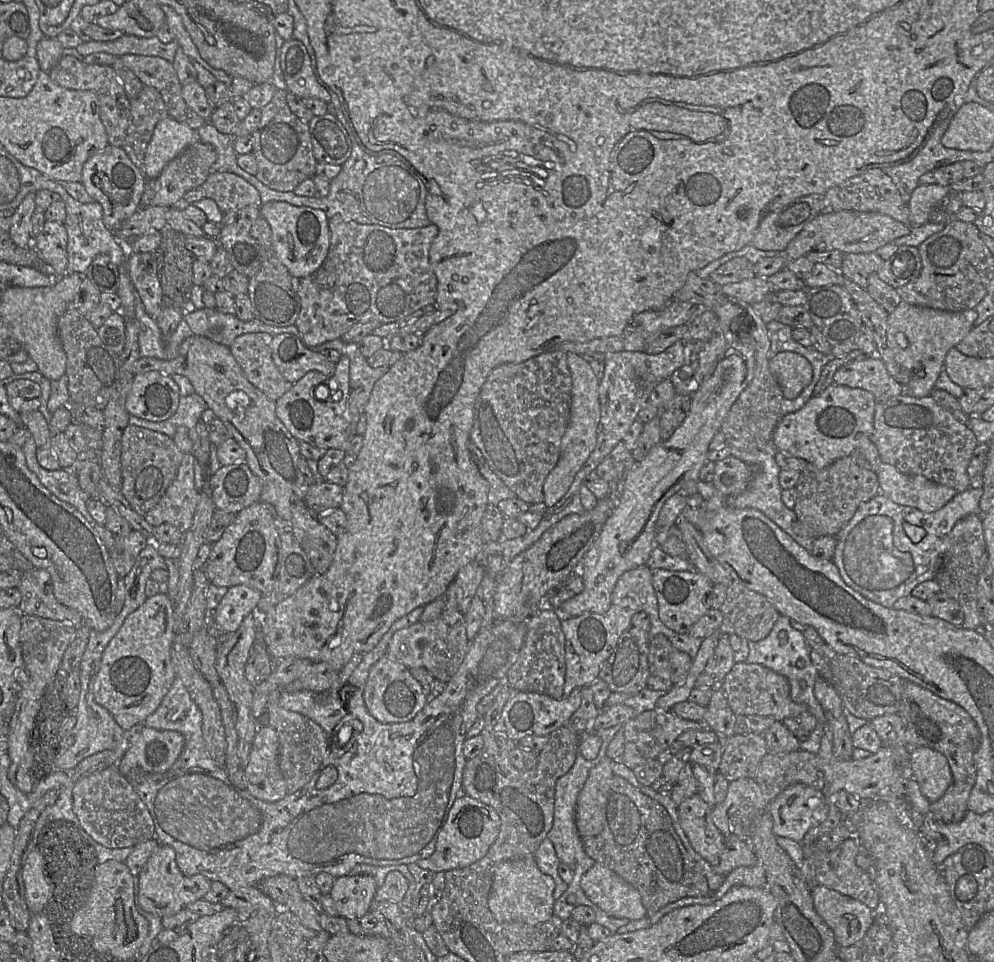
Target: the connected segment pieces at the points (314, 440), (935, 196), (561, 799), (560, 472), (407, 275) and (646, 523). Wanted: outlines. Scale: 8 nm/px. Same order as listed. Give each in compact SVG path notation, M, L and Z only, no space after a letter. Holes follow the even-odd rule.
M342 355L331 376L338 382L342 397L338 401L320 399L315 389L321 384L331 385L331 379L317 370L311 370L293 384L291 389L281 396L276 403L276 414L287 430L299 441L307 442L319 448L337 448L347 451L351 441L350 414L348 402L350 396L350 360Z
M937 183L918 185L908 202L910 226L928 223L932 209L946 200L949 193L949 187Z
M615 725L608 729L593 730L593 732L597 734L602 740L602 745L597 757L591 760L587 760L578 751L575 763L572 768L565 775L558 779L555 789L553 825L547 836L548 839L553 843L556 855L559 860L566 863L574 870L574 875L571 882L568 883L568 888L565 890L565 892L561 895L560 898L555 900L553 914L562 920L566 920L568 918L571 918L571 913L576 906L586 905L591 907L595 912L595 922L602 926L605 926L612 933L616 933L619 927L627 924L629 919L617 918L608 915L606 912L604 912L598 906L592 903L583 892L580 884L581 878L594 865L596 861L592 859L584 850L581 837L579 836L576 827L575 812L577 798L579 797L580 791L588 778L590 770L597 766L605 757L607 757L606 752L608 745L621 728L622 725ZM570 894L576 895L576 901L573 905L568 903L567 901L567 898Z
M567 352L567 364L572 378L570 417L568 426L561 439L558 462L546 477L543 485L544 503L547 508L554 506L567 493L576 474L594 450L601 418L599 400L600 380L593 372L590 363L582 355Z
M336 214L328 219L330 246L322 265L311 275L300 279L298 294L301 309L296 327L308 347L341 338L353 325L368 321L390 323L407 322L408 316L427 305L434 305L437 277L430 265L429 250L438 234L438 227L430 224L420 228L388 228L376 224L360 224Z
M730 342L723 358L718 362L711 377L703 381L692 395L692 405L683 424L666 441L654 446L645 458L636 462L627 477L618 505L604 525L599 537L582 559L582 579L584 590L563 602L557 614L564 618L576 617L586 612L604 613L612 605L611 594L620 578L628 570L647 564L656 545L657 521L665 502L688 482L698 482L701 469L708 462L709 445L729 414L740 394L749 386L755 370L755 350L748 344Z

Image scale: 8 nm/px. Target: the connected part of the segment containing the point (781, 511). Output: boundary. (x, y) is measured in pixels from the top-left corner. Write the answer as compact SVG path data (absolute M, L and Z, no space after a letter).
M772 439L759 451L745 451L736 446L729 447L731 448L732 456L755 468L755 475L746 490L727 499L726 506L733 508L754 508L761 511L784 532L786 532L796 543L805 548L808 552L812 553L815 538L803 537L794 531L793 524L798 520L798 518L794 509L791 510L787 508L782 500L783 488L779 481L781 468L775 460L775 455L778 450Z

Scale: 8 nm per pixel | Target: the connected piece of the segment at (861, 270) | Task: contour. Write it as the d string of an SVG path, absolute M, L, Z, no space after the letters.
M877 252L846 253L840 272L845 278L866 289L870 274L876 273L884 261Z

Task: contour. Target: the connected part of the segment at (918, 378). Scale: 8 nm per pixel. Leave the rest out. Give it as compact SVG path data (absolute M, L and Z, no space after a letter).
M901 301L889 315L887 342L894 353L895 361L910 373L905 393L916 398L931 394L941 373L947 352L956 347L974 328L977 316L976 309L944 311Z

